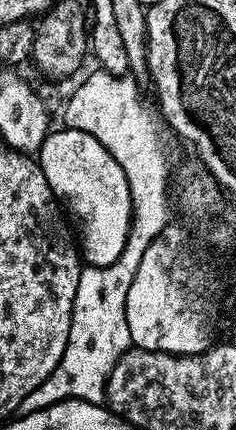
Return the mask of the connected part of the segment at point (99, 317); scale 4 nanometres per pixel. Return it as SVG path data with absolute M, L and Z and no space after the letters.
M95 72L69 95L64 105L63 124L69 129L94 135L94 139L98 139L98 143L102 143L102 147L118 159L118 167L126 171L126 183L130 183L130 199L135 213L134 231L129 233L126 247L114 263L106 267L93 265L81 268L66 351L52 374L37 389L30 391L26 399L22 399L20 409L24 413L45 409L57 401L75 399L100 403L105 400L110 371L114 371L124 350L132 345L132 328L126 323L126 295L130 291L130 283L138 271L138 263L142 263L146 247L170 221L170 217L164 214L168 205L168 157L164 154L164 141L156 126L157 118L154 113L152 118L151 111L140 98L137 78Z

